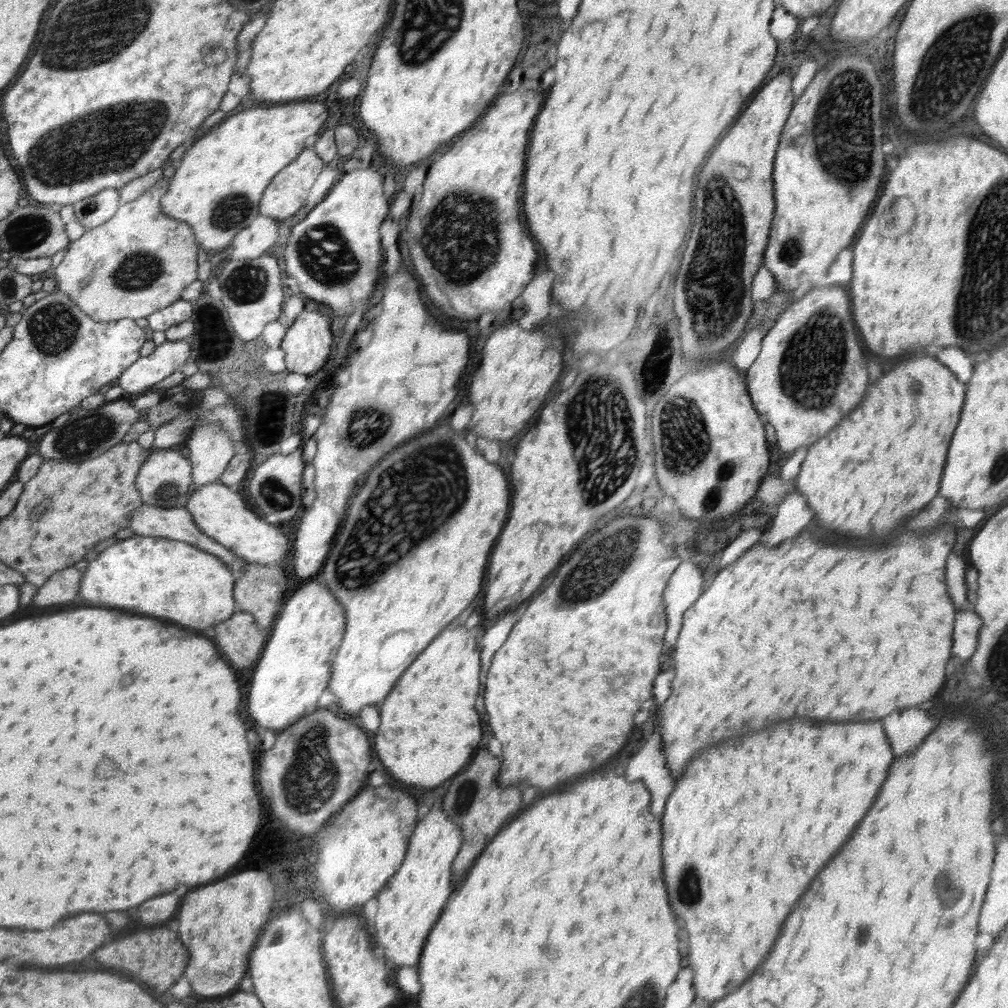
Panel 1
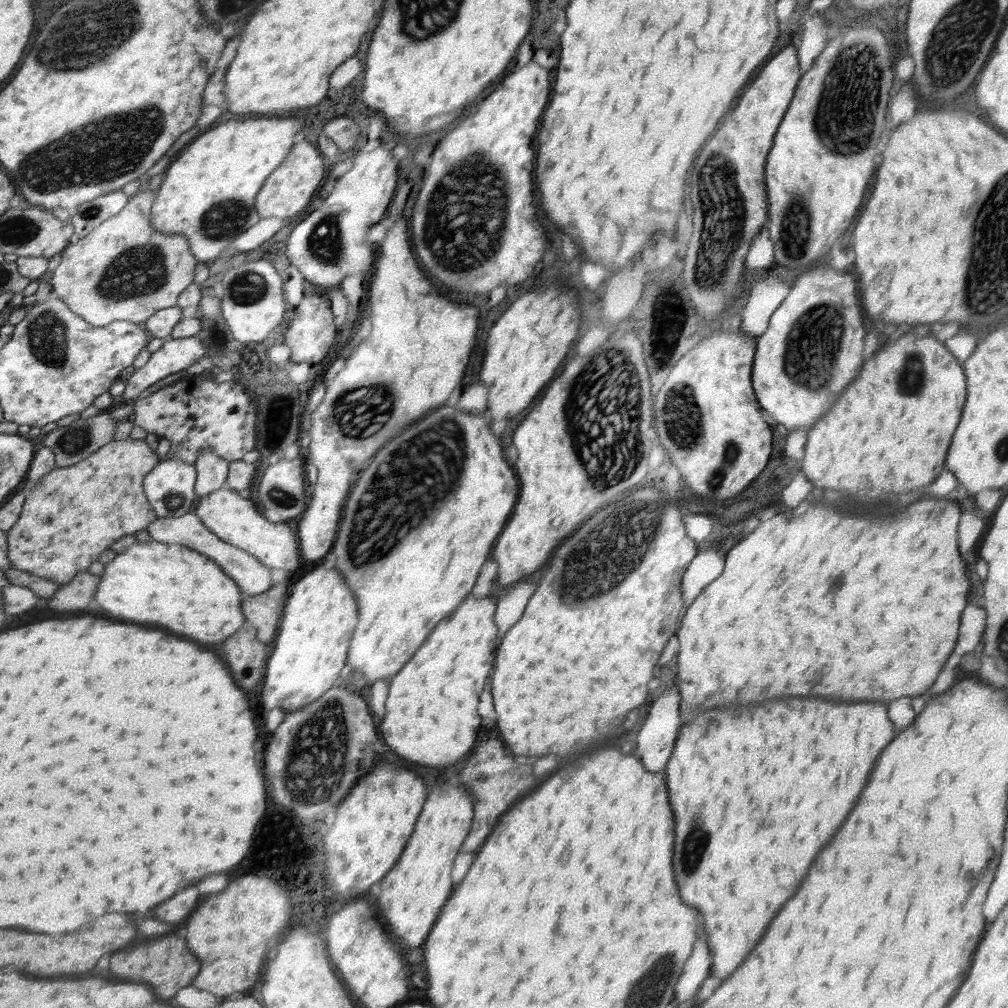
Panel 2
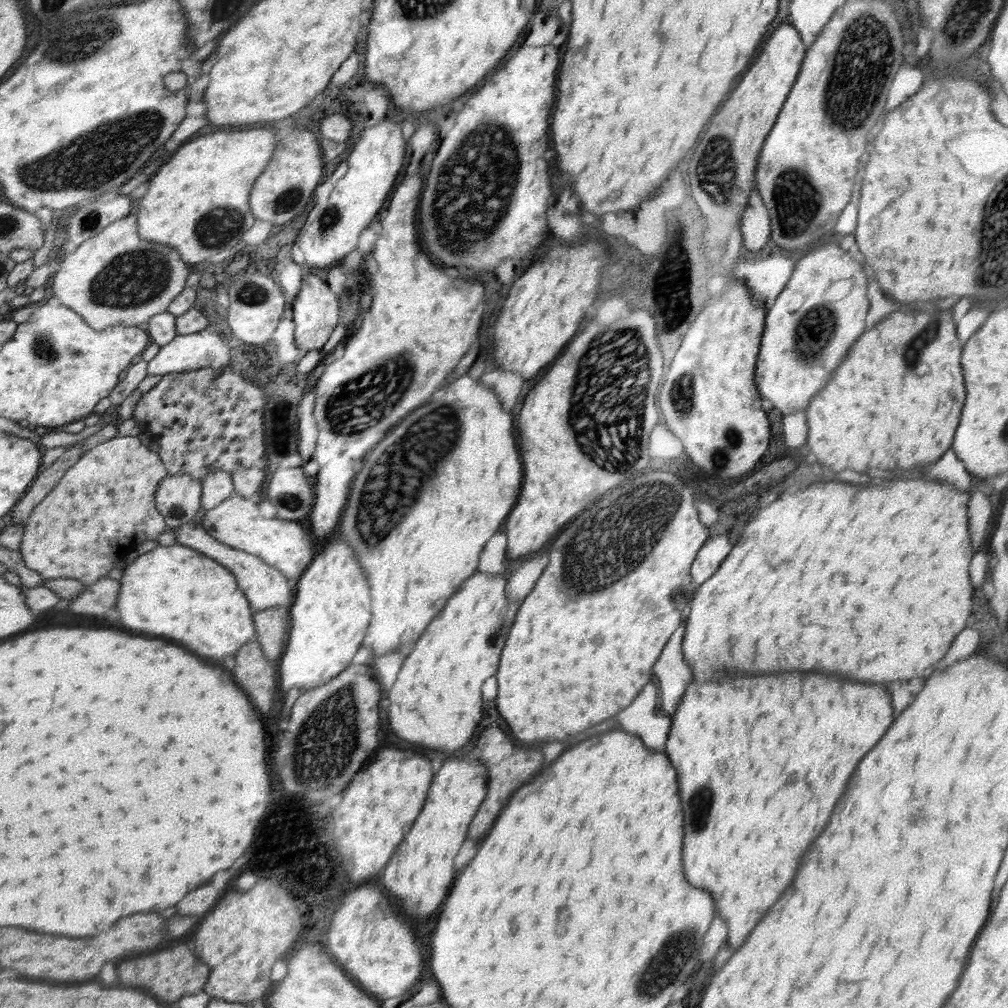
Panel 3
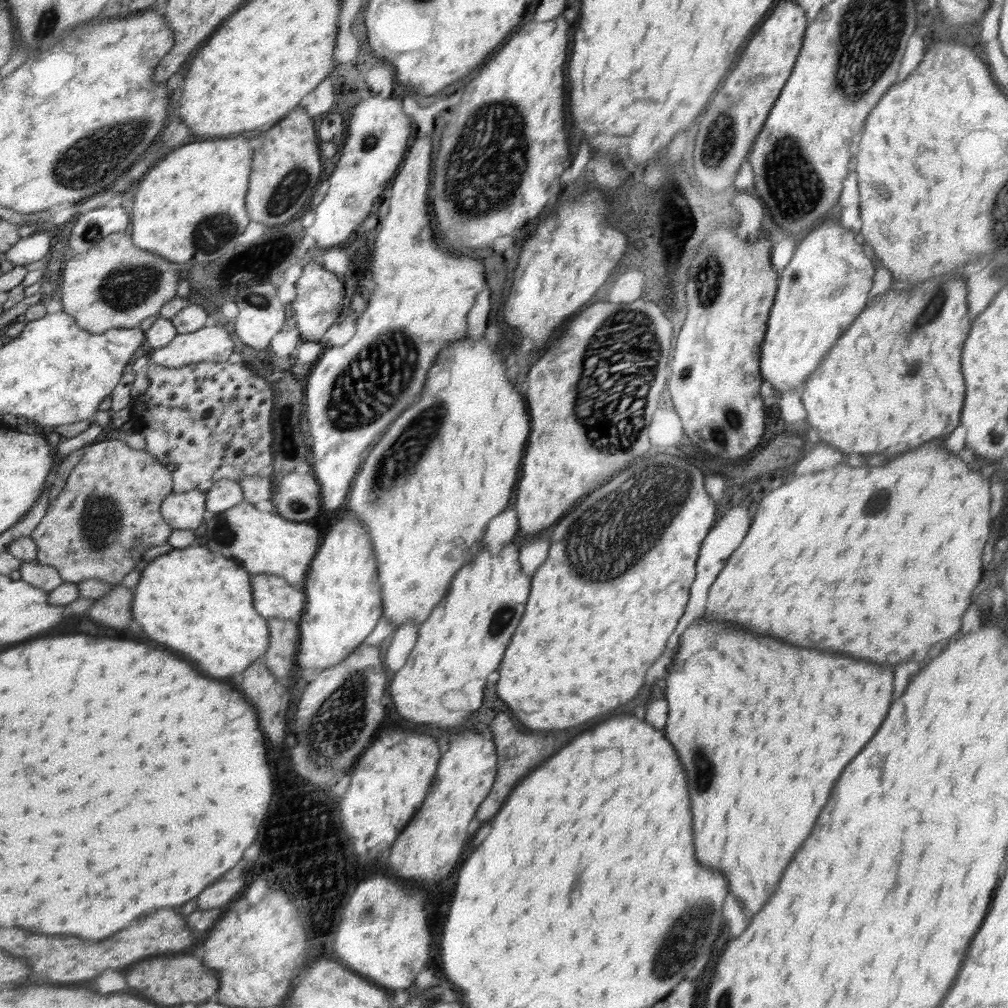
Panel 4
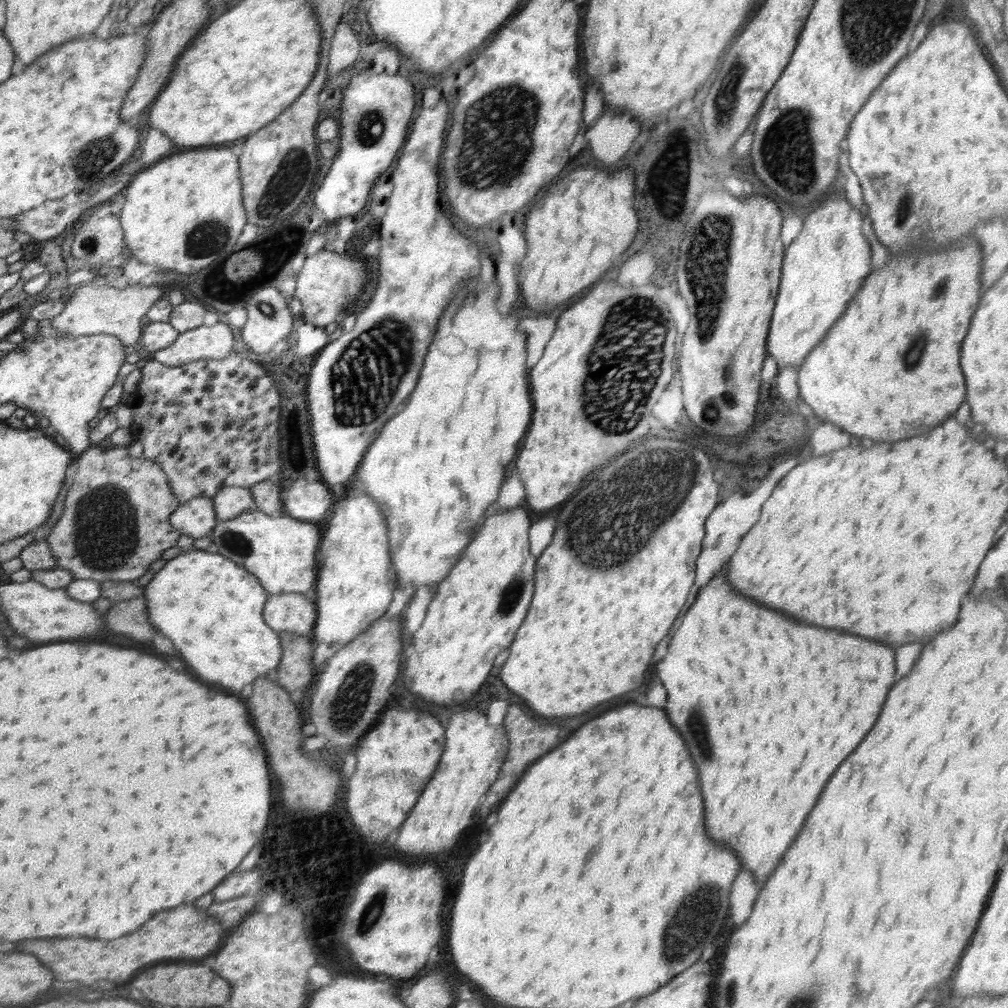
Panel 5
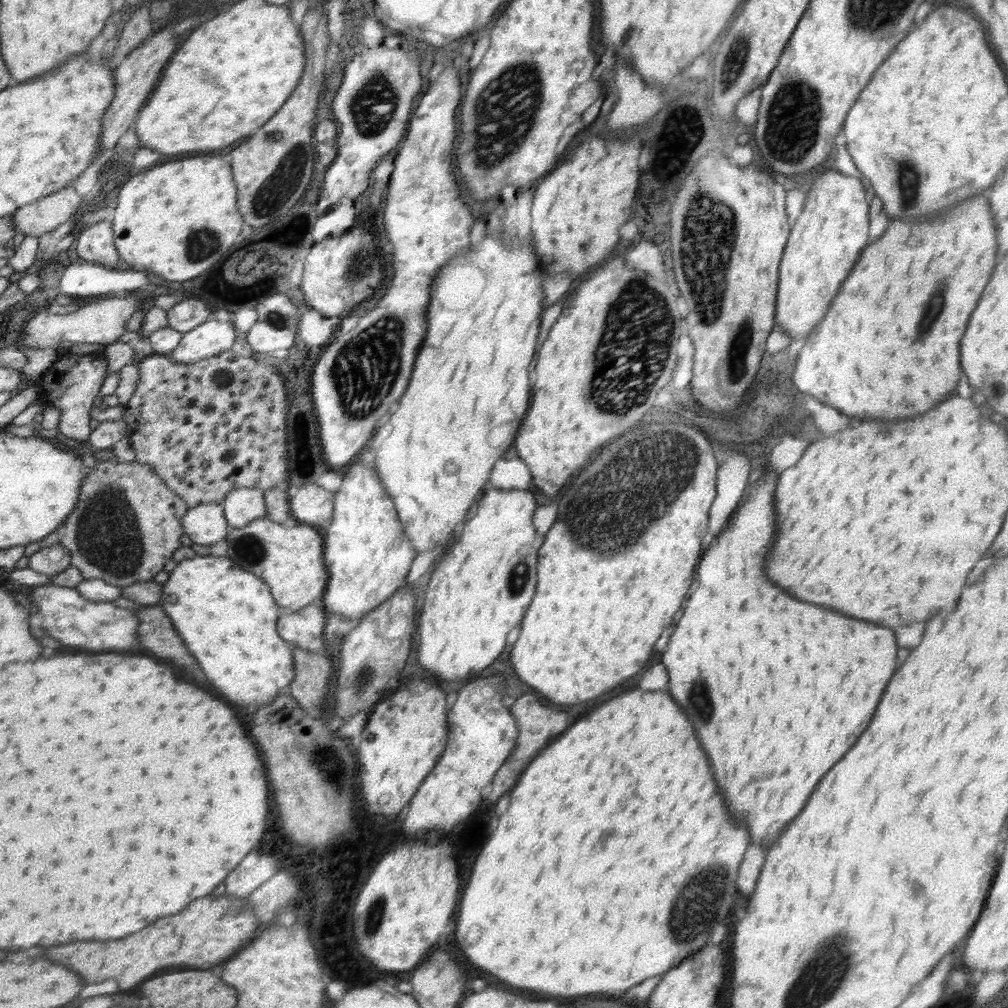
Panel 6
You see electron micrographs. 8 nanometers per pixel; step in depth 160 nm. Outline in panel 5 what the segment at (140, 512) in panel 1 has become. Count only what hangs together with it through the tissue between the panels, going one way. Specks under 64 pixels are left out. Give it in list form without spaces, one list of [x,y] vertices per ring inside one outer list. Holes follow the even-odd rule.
[[[298,593],[270,594],[263,619],[275,633],[310,635],[314,630],[317,608],[312,595]]]

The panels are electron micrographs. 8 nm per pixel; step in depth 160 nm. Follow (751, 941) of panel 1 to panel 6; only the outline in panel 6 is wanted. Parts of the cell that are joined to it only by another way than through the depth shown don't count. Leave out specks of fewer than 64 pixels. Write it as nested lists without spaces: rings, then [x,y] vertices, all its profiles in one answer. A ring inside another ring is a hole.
[[[765,471],[758,477],[753,477],[750,485],[746,488],[748,493],[746,493],[747,496],[743,505],[739,506],[739,509],[730,516],[731,522],[727,522],[727,526],[717,535],[714,544],[703,552],[702,560],[698,566],[698,588],[688,598],[686,608],[684,608],[684,618],[680,618],[676,624],[676,630],[670,637],[662,656],[662,662],[669,676],[668,690],[670,690],[672,698],[682,706],[682,710],[686,710],[686,716],[690,718],[702,748],[706,750],[706,754],[710,758],[710,764],[714,770],[714,780],[718,782],[718,790],[722,790],[726,808],[730,810],[730,814],[736,820],[746,822],[745,826],[749,830],[751,844],[760,843],[768,849],[780,838],[790,821],[802,812],[804,805],[814,792],[814,788],[818,786],[820,778],[858,740],[858,736],[850,736],[850,734],[862,734],[866,730],[866,726],[870,724],[874,710],[880,702],[880,696],[882,696],[886,684],[890,682],[892,674],[896,672],[896,652],[898,652],[894,632],[890,628],[882,628],[882,626],[876,626],[876,624],[866,622],[866,620],[846,618],[838,612],[800,602],[796,598],[790,598],[778,586],[772,586],[766,580],[766,576],[760,576],[760,574],[764,574],[762,572],[764,556],[766,556],[766,552],[768,552],[768,548],[777,534],[777,527],[774,527],[777,526],[778,520],[775,514],[777,478],[778,474],[775,472],[771,476],[767,476]]]

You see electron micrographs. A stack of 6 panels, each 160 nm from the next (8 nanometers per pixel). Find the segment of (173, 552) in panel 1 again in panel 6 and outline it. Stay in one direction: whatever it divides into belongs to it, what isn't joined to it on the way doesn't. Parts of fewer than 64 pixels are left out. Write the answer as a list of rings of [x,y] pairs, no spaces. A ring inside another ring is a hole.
[[[199,556],[190,558],[190,560],[182,560],[175,568],[169,572],[168,580],[162,585],[161,599],[159,605],[163,608],[165,613],[169,615],[172,622],[177,628],[180,637],[184,639],[186,645],[190,651],[196,657],[196,661],[200,664],[202,672],[206,674],[206,678],[224,694],[228,696],[232,702],[238,702],[242,704],[244,709],[252,703],[256,703],[258,707],[265,705],[266,703],[273,703],[273,700],[280,694],[287,693],[286,688],[294,680],[295,668],[293,659],[293,645],[280,638],[277,633],[276,623],[278,617],[284,611],[284,609],[277,605],[273,599],[270,587],[260,578],[255,575],[253,571],[242,570],[242,567],[238,566],[236,562],[226,556]]]

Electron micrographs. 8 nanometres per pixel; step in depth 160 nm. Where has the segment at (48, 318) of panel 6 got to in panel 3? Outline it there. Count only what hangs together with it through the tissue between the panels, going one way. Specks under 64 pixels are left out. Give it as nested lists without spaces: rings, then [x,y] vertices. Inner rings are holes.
[[[135,208],[128,216],[121,218],[120,221],[113,222],[113,224],[106,229],[102,229],[100,233],[96,233],[93,237],[90,237],[88,241],[82,242],[74,252],[61,255],[61,268],[55,272],[54,280],[52,280],[53,296],[64,306],[70,307],[71,310],[76,311],[91,327],[94,327],[94,330],[104,330],[108,329],[110,326],[116,325],[138,326],[143,322],[148,322],[158,314],[165,313],[168,305],[184,290],[184,282],[186,282],[186,278],[188,278],[188,264],[186,264],[186,261],[180,260],[180,254],[178,254],[176,250],[172,250],[171,246],[143,239],[138,232],[139,228],[140,227],[137,225],[137,212]]]

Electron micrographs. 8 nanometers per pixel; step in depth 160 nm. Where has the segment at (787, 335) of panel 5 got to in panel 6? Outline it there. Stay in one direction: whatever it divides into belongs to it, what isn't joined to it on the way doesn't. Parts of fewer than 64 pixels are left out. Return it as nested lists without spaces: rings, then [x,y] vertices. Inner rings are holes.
[[[828,169],[814,180],[779,264],[775,322],[791,340],[804,338],[817,328],[867,245],[870,194],[864,182]]]

